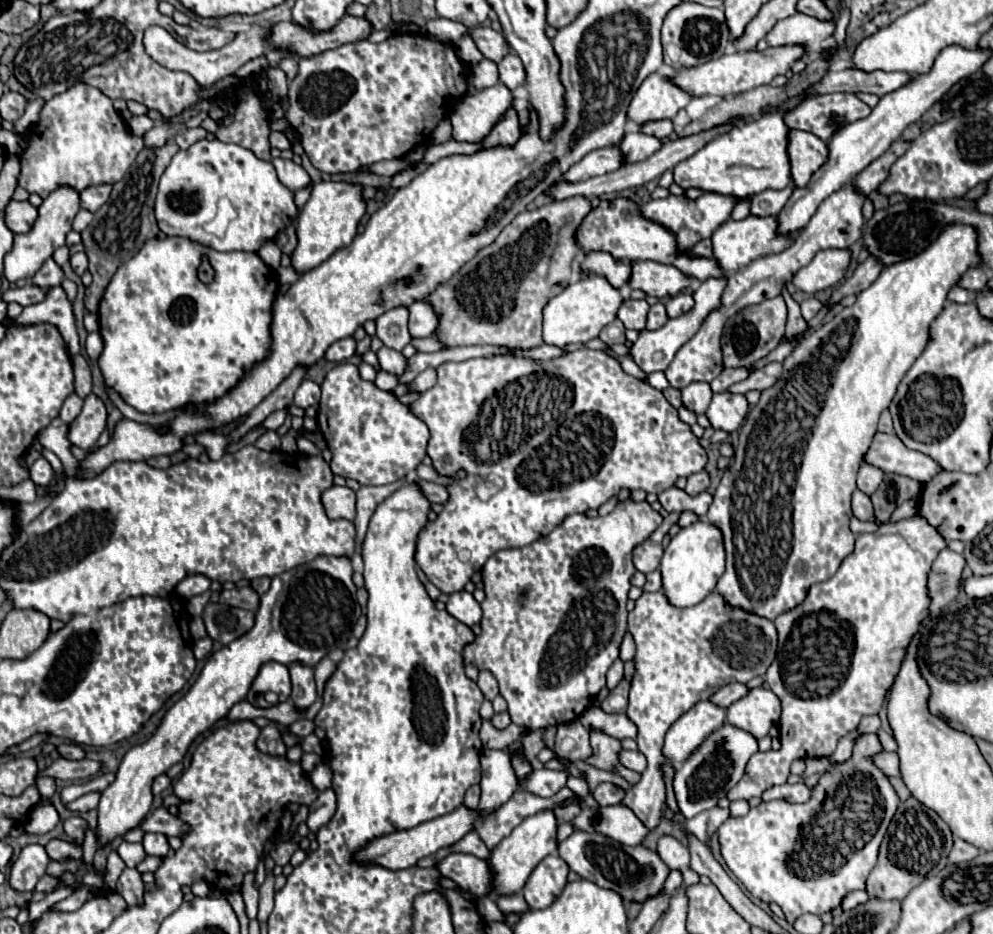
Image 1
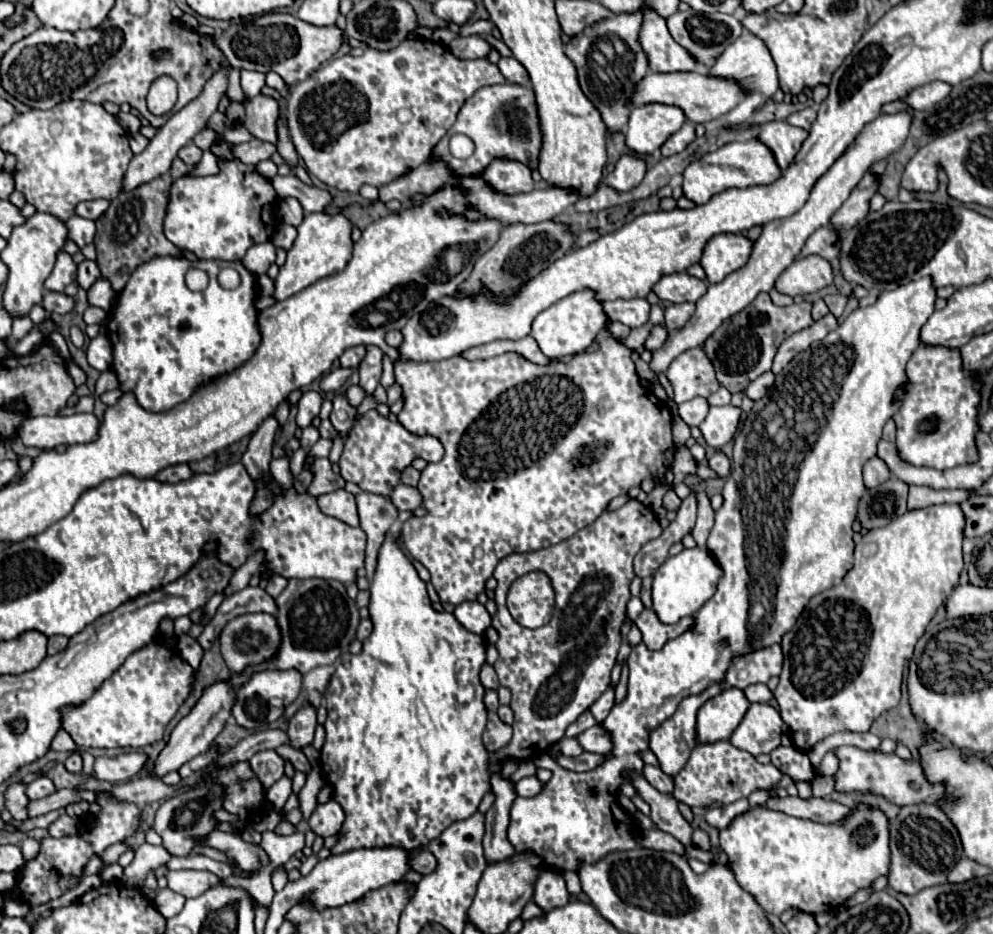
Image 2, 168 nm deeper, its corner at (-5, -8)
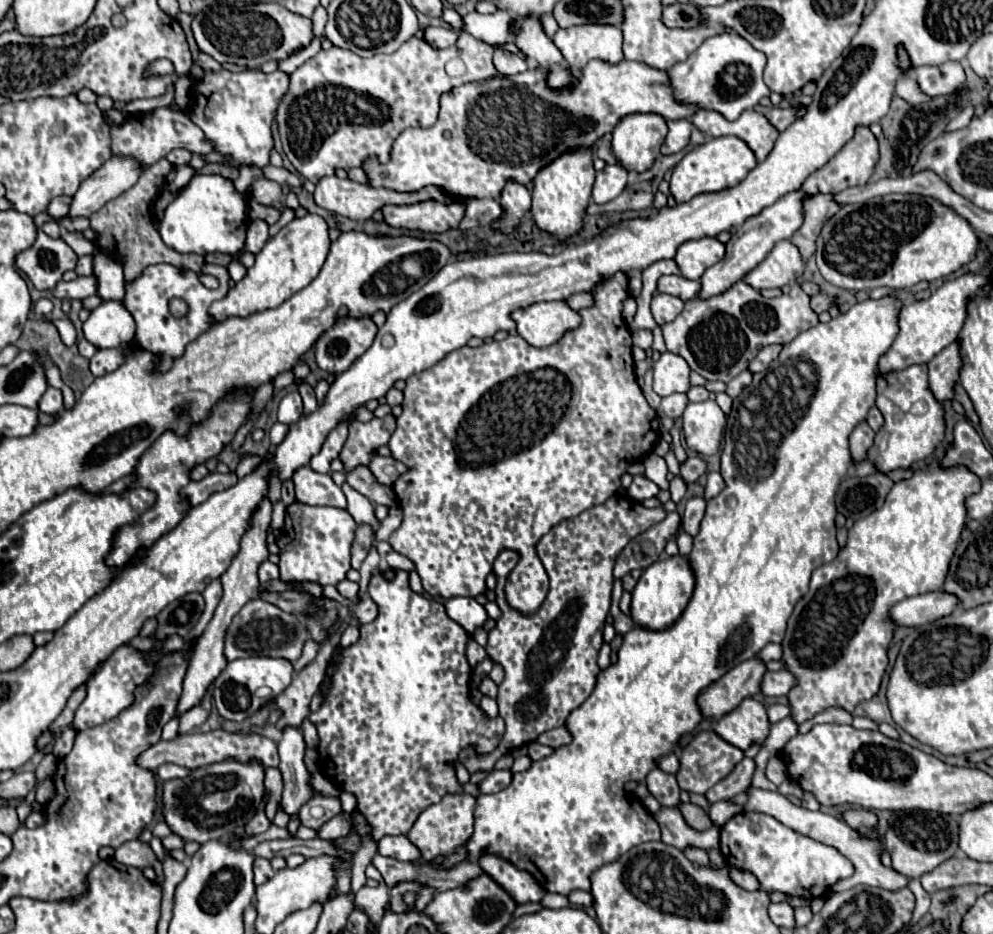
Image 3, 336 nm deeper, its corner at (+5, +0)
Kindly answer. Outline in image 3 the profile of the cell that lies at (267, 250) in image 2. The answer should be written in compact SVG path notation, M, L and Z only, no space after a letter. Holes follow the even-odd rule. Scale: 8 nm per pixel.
M253 219L249 221L247 225L247 241L245 241L245 251L251 251L251 253L259 253L261 247L265 245L265 241L269 239L269 227L265 221L261 219Z

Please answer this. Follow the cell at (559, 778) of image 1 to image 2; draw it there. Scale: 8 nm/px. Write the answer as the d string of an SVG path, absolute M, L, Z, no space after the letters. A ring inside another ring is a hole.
M533 775L533 777L525 777L525 779L517 781L515 791L519 797L535 797L535 793L539 793L539 789L543 789L543 785L545 783Z

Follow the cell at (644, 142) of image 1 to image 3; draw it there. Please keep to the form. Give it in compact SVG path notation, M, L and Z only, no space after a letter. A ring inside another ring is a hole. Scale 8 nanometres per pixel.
M607 165L603 173L597 173L593 185L593 201L603 205L615 199L627 185L627 171L621 165Z

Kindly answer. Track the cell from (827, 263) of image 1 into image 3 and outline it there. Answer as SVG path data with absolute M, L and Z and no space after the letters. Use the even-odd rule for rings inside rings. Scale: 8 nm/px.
M779 241L769 257L753 269L753 273L747 273L743 281L751 285L753 289L771 289L771 287L783 287L787 283L795 283L797 277L803 273L803 259L797 251L797 247L791 241Z

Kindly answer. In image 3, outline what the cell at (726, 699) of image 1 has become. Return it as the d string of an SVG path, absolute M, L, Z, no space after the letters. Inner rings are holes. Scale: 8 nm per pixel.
M779 669L779 671L769 671L763 677L763 695L769 697L783 697L787 695L793 687L797 685L797 679L789 669Z

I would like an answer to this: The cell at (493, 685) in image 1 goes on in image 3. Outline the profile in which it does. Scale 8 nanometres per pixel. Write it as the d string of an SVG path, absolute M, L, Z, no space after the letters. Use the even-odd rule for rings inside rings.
M469 637L469 641L467 641L467 653L465 655L467 655L467 661L471 667L475 667L477 663L481 663L487 657L485 649L473 637Z

